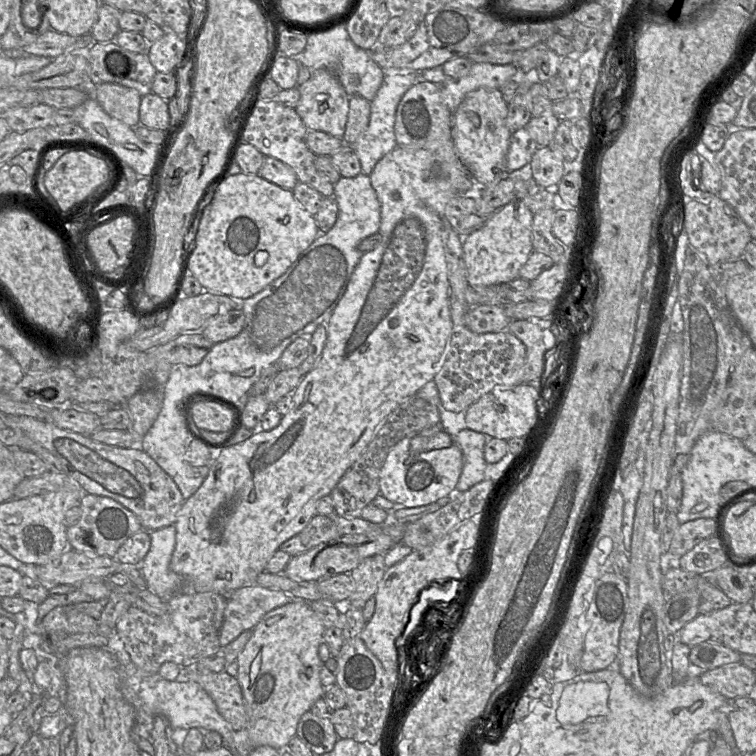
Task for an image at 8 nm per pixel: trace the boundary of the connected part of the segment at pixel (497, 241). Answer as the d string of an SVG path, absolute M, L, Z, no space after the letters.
M517 198L495 211L476 231L462 237L467 281L472 287L487 287L507 283L519 277L519 271L532 253L532 224L534 214L525 204L525 198Z

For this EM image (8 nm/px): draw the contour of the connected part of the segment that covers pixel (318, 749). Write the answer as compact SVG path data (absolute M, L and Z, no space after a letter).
M310 711L304 713L300 718L296 736L314 755L331 752L339 739L329 717L318 717Z

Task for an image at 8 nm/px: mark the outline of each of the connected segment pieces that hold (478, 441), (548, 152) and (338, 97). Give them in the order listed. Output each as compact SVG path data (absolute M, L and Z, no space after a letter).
M465 428L451 436L463 454L463 467L456 488L467 491L473 485L484 480L487 462L484 458L484 447L487 436L483 433Z
M541 146L533 155L530 168L538 187L553 189L564 175L564 159L560 152Z
M317 69L313 71L307 82L296 87L300 92L300 100L295 110L307 129L323 131L335 137L343 137L348 118L350 96L338 78L327 69Z

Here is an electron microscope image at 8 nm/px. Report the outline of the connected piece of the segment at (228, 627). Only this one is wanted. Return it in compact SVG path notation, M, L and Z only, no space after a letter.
M256 583L229 593L220 630L221 648L235 640L242 632L252 630L271 610L295 600L304 599Z

